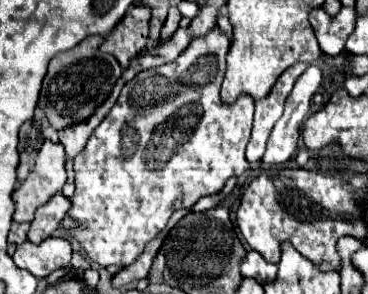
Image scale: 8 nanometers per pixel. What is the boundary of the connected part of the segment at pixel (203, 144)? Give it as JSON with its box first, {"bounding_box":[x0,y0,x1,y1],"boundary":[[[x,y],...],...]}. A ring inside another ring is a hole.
{"bounding_box":[69,28,253,268],"boundary":[[[213,28],[211,32],[199,36],[199,38],[191,38],[189,46],[179,54],[177,60],[163,64],[159,68],[151,68],[151,70],[143,70],[139,72],[131,82],[127,82],[119,94],[117,104],[111,108],[111,112],[105,116],[105,120],[93,130],[85,150],[81,154],[77,154],[77,158],[73,160],[75,164],[75,196],[71,198],[71,208],[69,214],[81,224],[71,236],[79,240],[79,244],[85,248],[85,252],[89,254],[89,258],[93,262],[97,262],[99,266],[107,268],[111,264],[123,264],[129,266],[135,262],[135,258],[143,252],[145,244],[149,240],[153,240],[157,236],[157,232],[161,232],[167,226],[167,220],[171,218],[171,214],[179,208],[191,208],[199,198],[209,196],[219,192],[225,182],[231,176],[241,176],[243,172],[247,172],[251,166],[245,158],[245,146],[251,138],[251,124],[253,124],[253,98],[249,94],[241,94],[237,98],[237,102],[233,104],[225,104],[219,98],[219,90],[221,90],[221,82],[223,82],[223,74],[225,74],[225,56],[229,52],[229,38],[223,36],[223,32],[219,28]]]}

